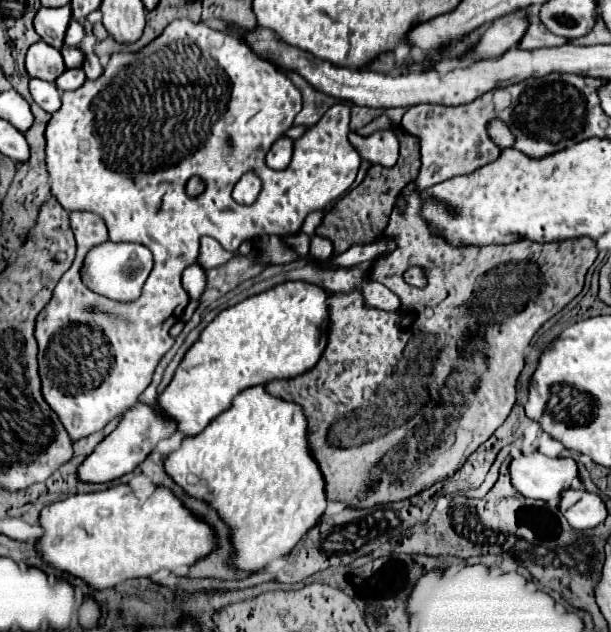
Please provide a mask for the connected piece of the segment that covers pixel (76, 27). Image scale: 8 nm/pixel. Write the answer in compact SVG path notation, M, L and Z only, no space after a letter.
M71 20L69 30L67 30L67 34L65 34L65 42L63 42L63 46L77 46L77 44L83 40L83 36L85 36L85 28L83 28L83 24L77 22L77 20Z

